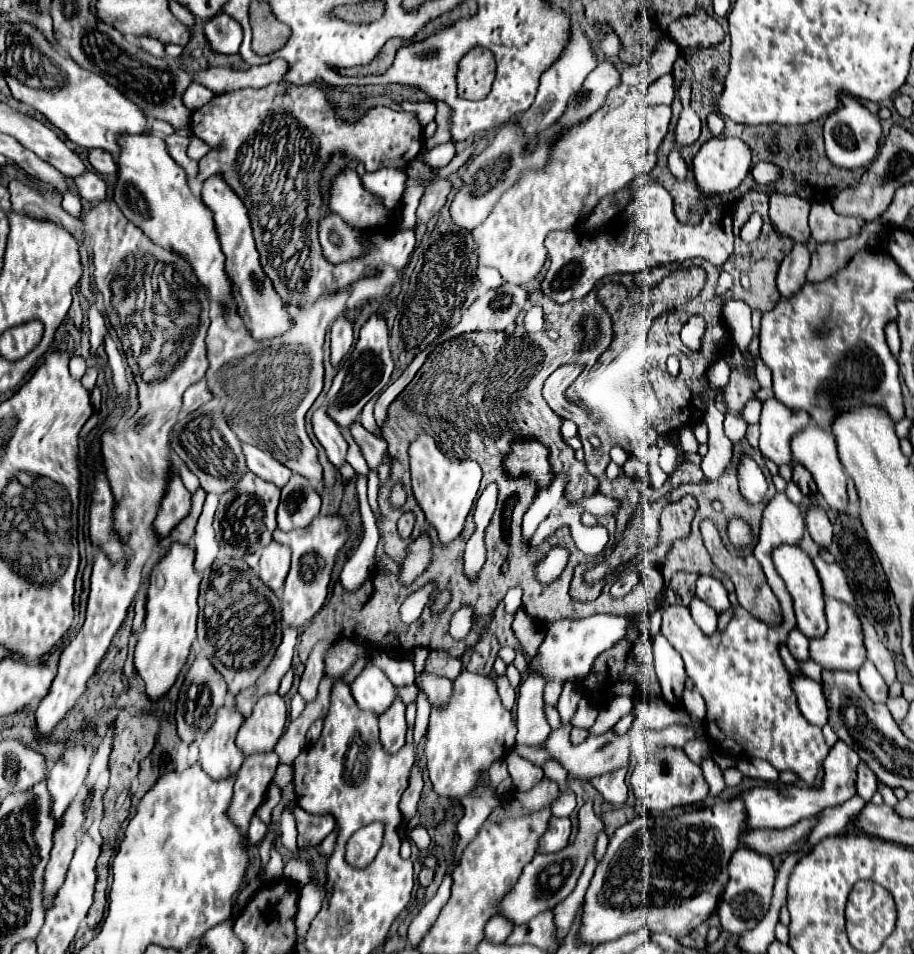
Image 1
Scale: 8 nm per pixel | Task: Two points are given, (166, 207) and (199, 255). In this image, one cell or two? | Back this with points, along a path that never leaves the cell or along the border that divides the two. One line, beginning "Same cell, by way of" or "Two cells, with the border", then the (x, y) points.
Same cell, by way of (181, 233)

